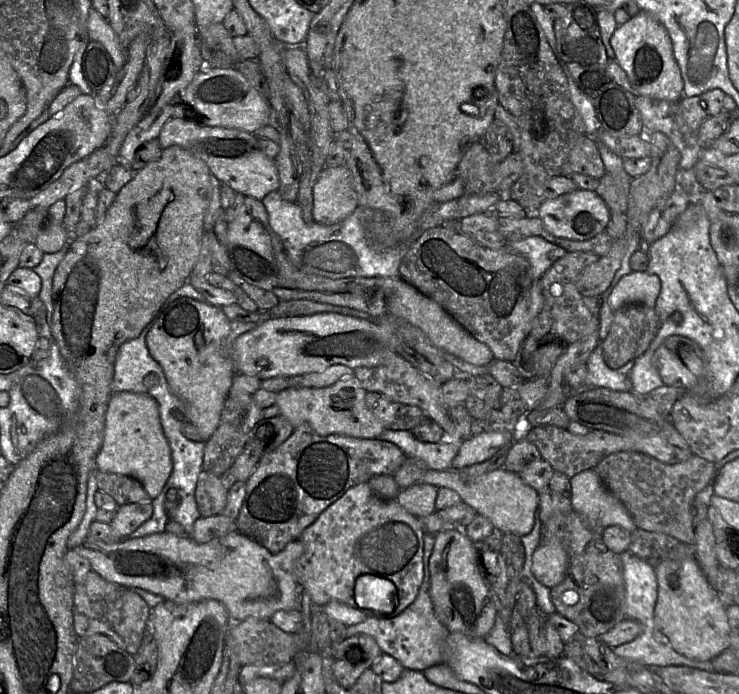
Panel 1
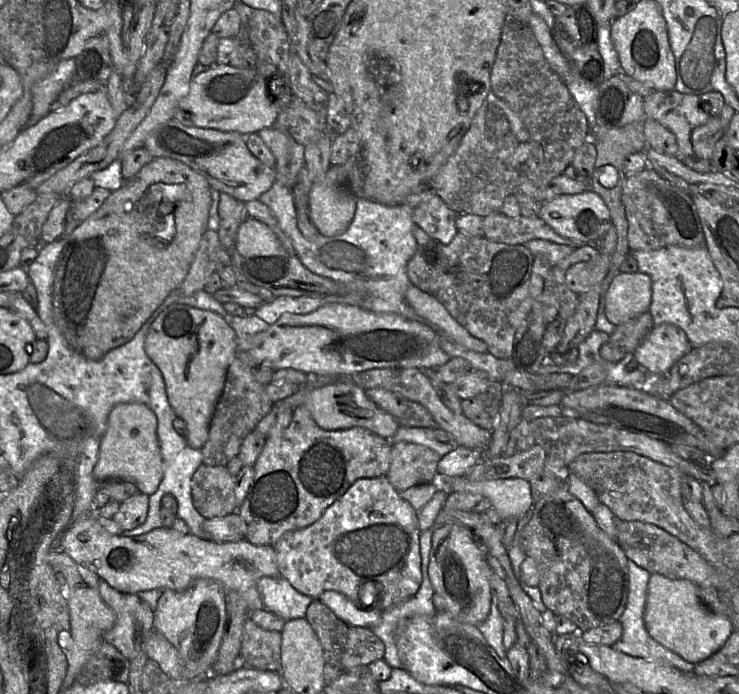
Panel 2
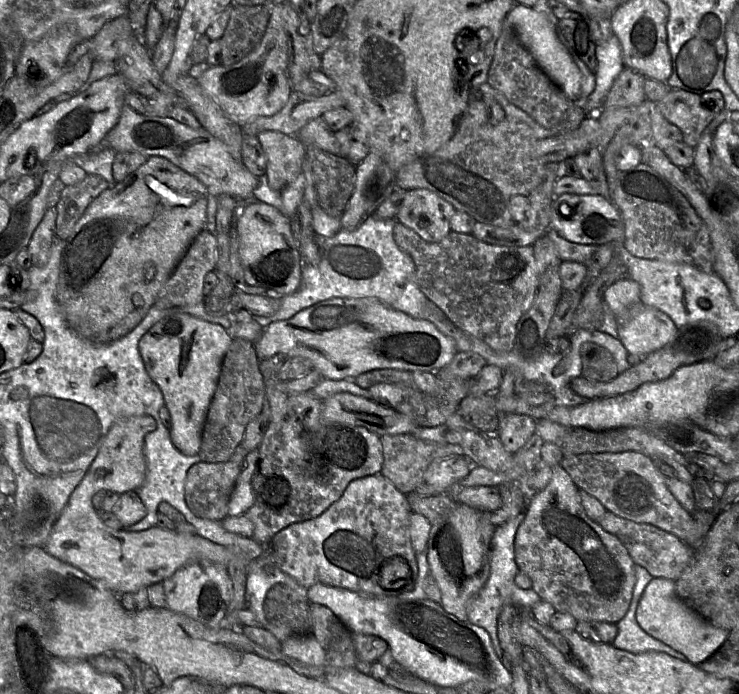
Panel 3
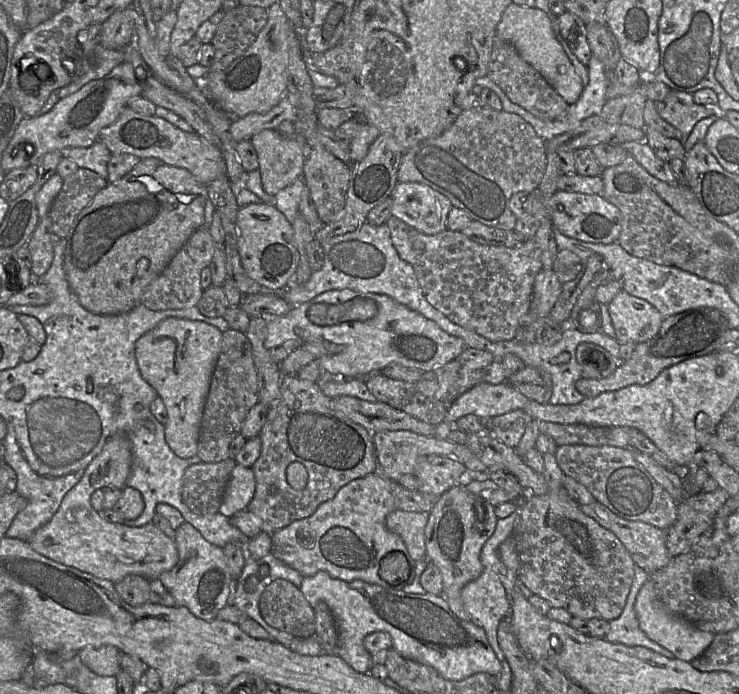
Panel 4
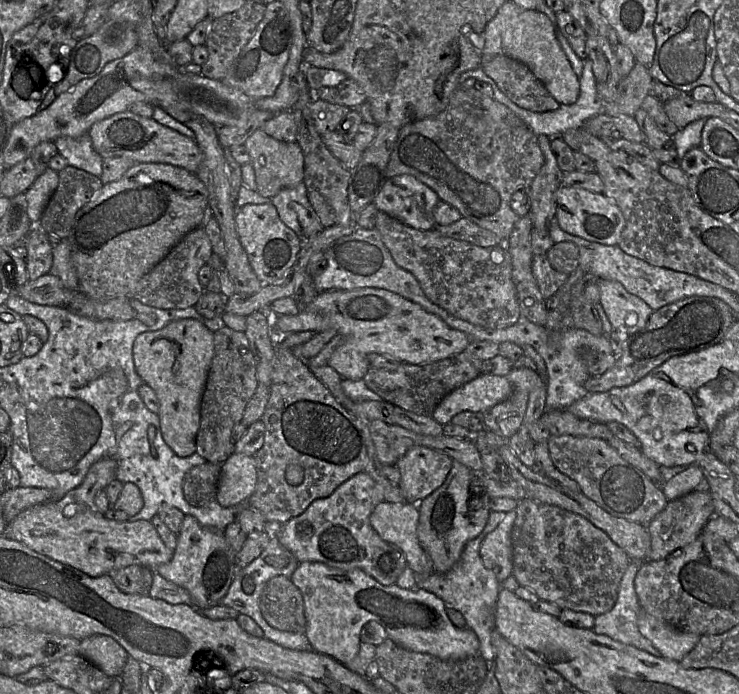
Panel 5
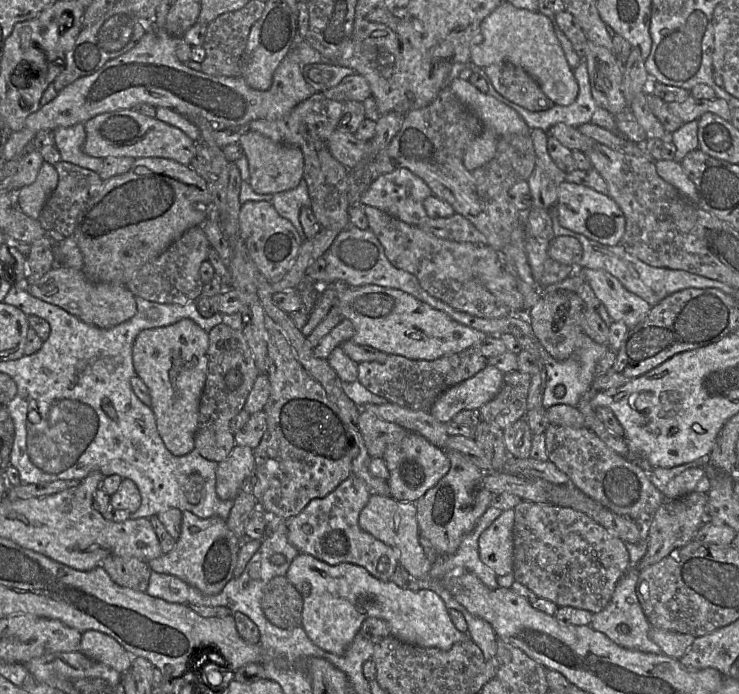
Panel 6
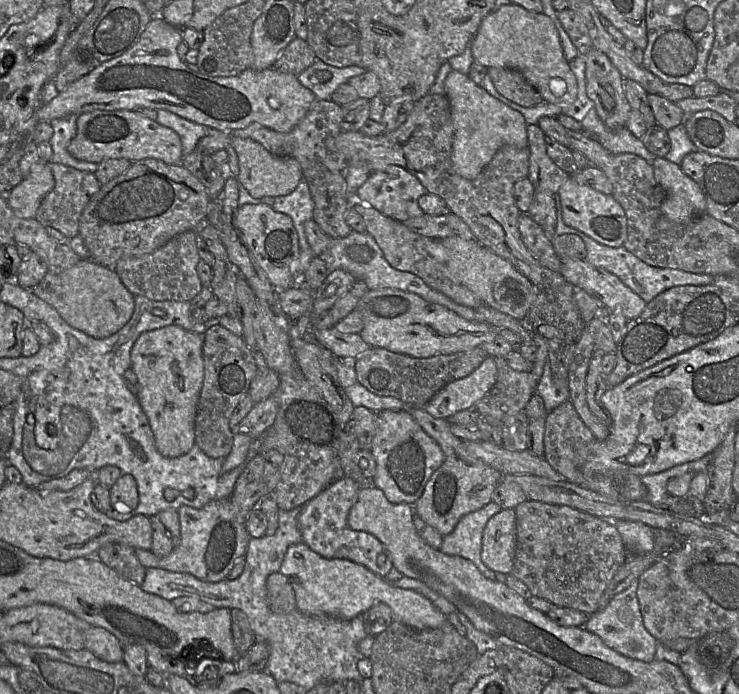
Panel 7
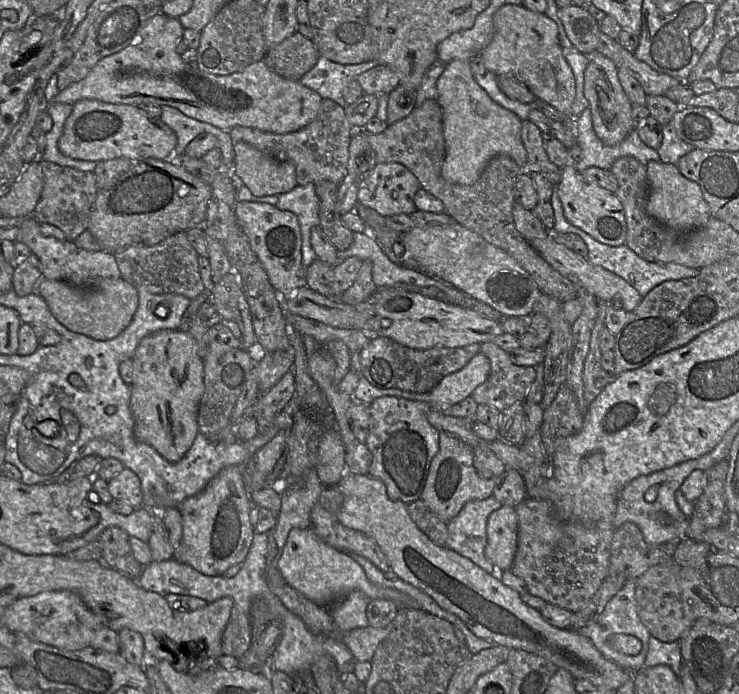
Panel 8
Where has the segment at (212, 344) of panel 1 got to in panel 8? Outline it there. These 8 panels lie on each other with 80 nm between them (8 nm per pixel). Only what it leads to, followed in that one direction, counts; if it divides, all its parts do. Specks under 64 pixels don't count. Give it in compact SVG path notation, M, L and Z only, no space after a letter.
M160 330L144 337L138 344L134 355L132 357L133 362L133 380L131 384L131 398L130 398L130 408L133 414L135 425L134 425L134 435L135 437L150 446L152 446L164 459L171 463L176 463L180 461L183 456L191 448L198 431L198 410L200 400L204 393L204 364L203 359L198 355L198 347L195 339L188 331L182 330Z

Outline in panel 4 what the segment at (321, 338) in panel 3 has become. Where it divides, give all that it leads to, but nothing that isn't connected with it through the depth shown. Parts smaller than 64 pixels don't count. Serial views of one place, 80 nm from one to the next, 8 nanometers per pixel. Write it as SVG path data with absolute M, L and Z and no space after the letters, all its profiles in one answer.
M349 289L326 291L308 302L292 307L283 316L270 318L264 346L271 350L288 340L296 340L313 354L324 372L331 378L360 378L380 371L390 364L400 364L430 371L456 359L467 347L465 342L445 332L434 321L395 301L377 293L361 293Z

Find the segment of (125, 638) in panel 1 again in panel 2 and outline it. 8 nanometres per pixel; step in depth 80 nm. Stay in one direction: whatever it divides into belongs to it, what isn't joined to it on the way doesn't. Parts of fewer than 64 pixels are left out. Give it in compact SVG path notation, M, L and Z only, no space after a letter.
M100 580L98 589L104 603L116 615L114 625L104 633L103 640L116 647L130 660L134 658L136 644L135 612L142 600L138 594L115 590L104 580Z

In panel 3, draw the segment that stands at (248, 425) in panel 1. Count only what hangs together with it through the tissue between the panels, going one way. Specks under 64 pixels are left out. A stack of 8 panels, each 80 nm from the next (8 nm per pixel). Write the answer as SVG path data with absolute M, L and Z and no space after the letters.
M234 338L225 353L218 384L209 405L203 426L198 456L202 462L220 463L230 460L241 443L249 422L263 410L265 398L264 378L259 370L259 358L254 343Z

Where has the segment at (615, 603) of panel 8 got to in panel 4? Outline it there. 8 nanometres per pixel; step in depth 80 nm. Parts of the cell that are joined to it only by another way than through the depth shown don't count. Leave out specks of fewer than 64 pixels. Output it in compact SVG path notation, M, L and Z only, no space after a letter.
M635 566L634 579L627 597L625 607L621 615L609 622L609 631L605 639L611 643L623 644L626 646L641 646L666 658L673 659L672 652L650 640L639 626L635 602L642 586L649 580L649 574L639 566Z

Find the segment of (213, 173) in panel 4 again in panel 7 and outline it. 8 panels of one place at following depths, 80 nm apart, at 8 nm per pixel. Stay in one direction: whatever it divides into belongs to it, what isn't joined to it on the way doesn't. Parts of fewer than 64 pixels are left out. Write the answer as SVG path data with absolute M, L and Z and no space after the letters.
M94 110L78 115L77 132L68 152L78 160L97 164L111 158L125 158L131 162L154 158L168 164L181 164L184 157L180 136L173 129L136 110Z

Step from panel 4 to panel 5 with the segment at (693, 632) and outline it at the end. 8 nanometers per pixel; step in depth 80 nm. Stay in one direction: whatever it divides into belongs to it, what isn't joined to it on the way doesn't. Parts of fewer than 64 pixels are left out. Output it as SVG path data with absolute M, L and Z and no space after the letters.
M641 611L638 617L640 633L660 651L661 657L679 662L699 642L697 634L684 632Z

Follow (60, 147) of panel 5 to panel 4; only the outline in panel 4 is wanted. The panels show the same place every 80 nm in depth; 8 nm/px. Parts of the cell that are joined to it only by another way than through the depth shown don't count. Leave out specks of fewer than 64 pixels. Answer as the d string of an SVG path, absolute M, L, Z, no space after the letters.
M100 141L91 146L67 147L61 150L62 158L72 160L78 167L94 171L104 179L108 179L107 165L112 157L109 149Z

